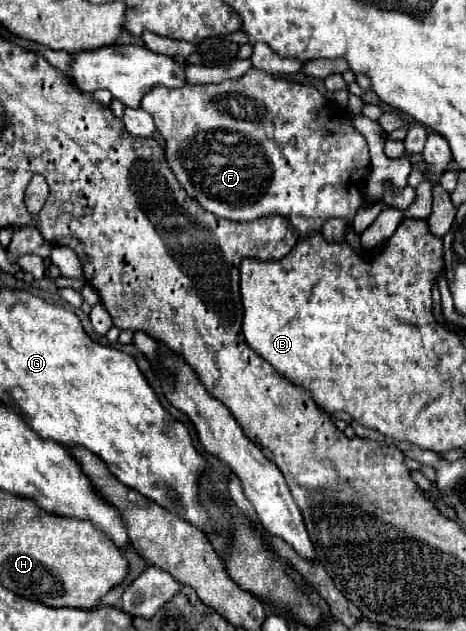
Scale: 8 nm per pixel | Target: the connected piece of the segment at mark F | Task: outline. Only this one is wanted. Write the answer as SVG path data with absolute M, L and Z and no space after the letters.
M250 69L248 73L244 73L238 79L228 79L222 83L212 83L212 85L184 85L182 89L164 89L164 87L156 87L152 91L148 91L144 97L144 101L140 101L140 107L144 111L148 111L154 119L156 131L162 135L164 139L164 151L166 151L166 161L172 167L178 183L184 187L184 191L196 199L206 211L222 217L222 219L230 219L230 221L256 221L260 217L266 215L282 215L284 219L288 219L292 223L292 227L298 231L300 237L304 237L310 231L320 231L320 227L332 219L332 217L340 217L344 221L352 221L358 213L358 209L368 201L366 195L366 183L368 177L372 173L370 167L370 155L368 155L368 143L364 139L362 133L358 133L354 129L354 125L342 117L342 111L336 109L332 105L332 101L328 97L324 97L316 87L312 85L302 85L302 83L292 83L288 79L282 77L274 77L274 75L266 75L262 71Z

